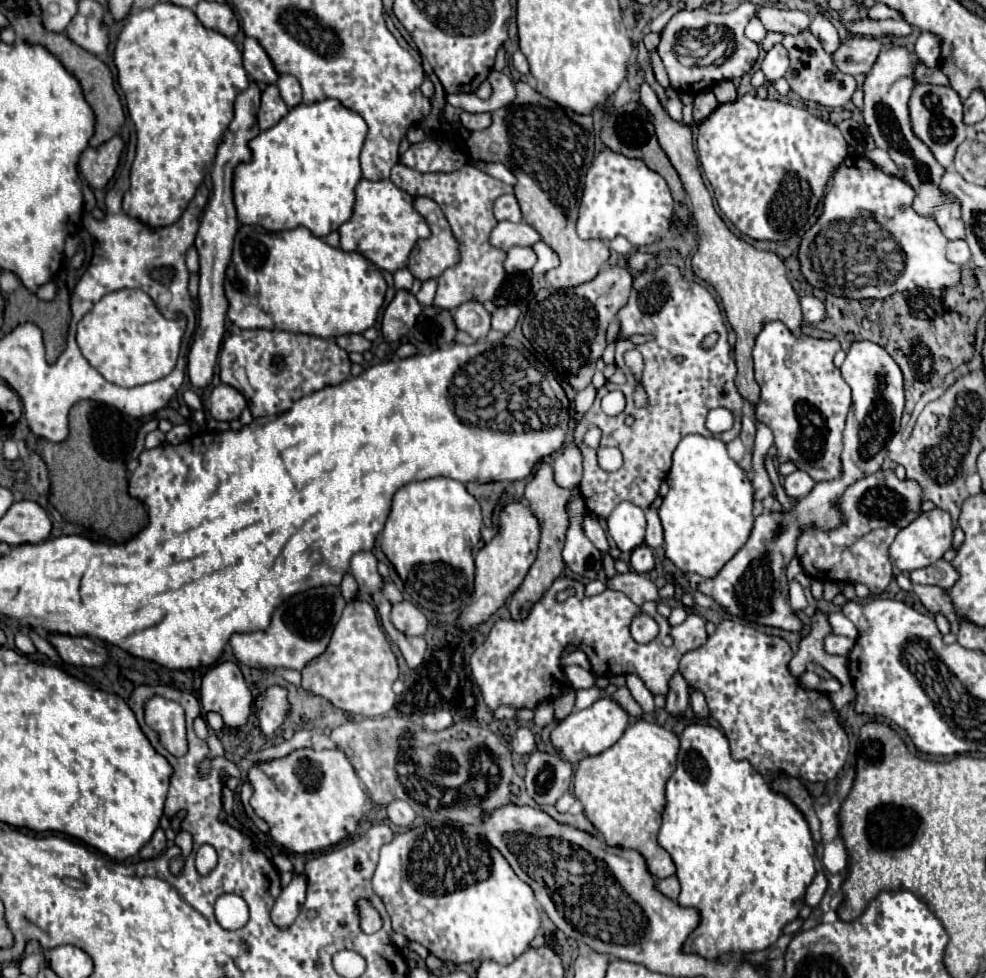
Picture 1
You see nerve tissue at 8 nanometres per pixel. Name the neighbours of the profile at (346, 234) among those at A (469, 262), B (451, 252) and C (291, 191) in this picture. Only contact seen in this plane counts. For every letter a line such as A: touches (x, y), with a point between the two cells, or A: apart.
A: touches (401, 188)
B: touches (421, 238)
C: touches (353, 205)

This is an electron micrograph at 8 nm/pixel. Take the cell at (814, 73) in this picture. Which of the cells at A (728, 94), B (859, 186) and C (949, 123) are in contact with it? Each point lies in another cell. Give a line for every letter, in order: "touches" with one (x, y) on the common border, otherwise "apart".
A: apart
B: apart
C: apart

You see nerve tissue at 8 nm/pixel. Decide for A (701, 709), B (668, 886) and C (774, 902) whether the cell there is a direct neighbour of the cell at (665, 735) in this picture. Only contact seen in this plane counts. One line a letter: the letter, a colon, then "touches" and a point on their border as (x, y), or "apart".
A: apart
B: touches (666, 877)
C: touches (663, 810)

